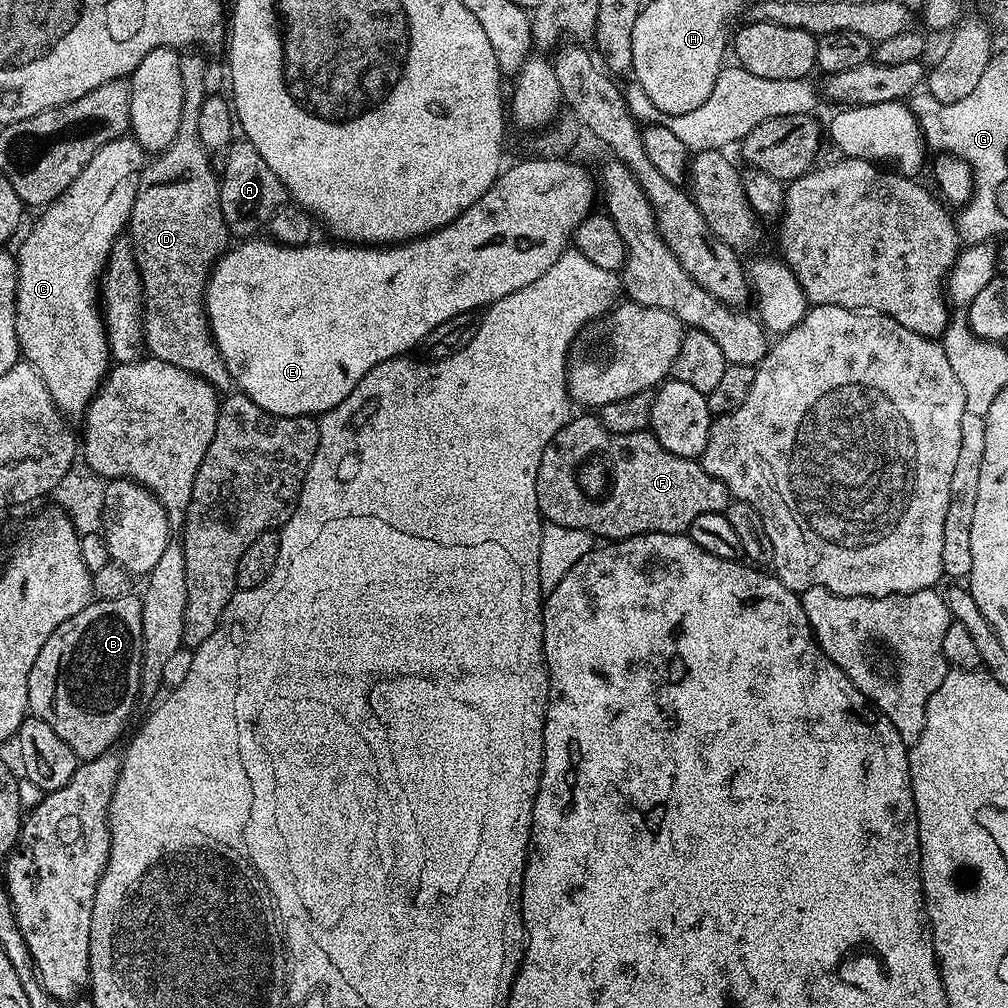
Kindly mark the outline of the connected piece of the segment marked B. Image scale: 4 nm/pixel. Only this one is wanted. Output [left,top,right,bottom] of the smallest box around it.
[28,594,143,762]

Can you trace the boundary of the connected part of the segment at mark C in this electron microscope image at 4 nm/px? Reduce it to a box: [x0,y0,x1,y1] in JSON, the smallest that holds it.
[15,134,146,418]

